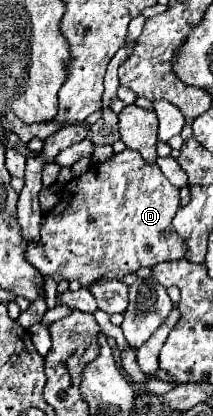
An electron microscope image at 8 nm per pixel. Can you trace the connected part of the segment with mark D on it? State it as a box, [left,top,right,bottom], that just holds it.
[26,148,186,288]

